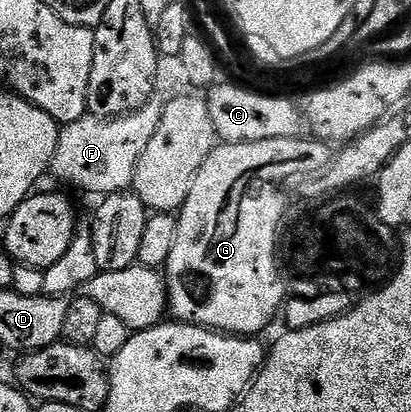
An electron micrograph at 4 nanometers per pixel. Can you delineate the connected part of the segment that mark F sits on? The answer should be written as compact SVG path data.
M152 96L139 110L119 118L99 118L88 112L81 120L66 123L59 131L57 152L51 161L50 173L87 194L122 194L135 184L137 160L161 124L164 99Z

